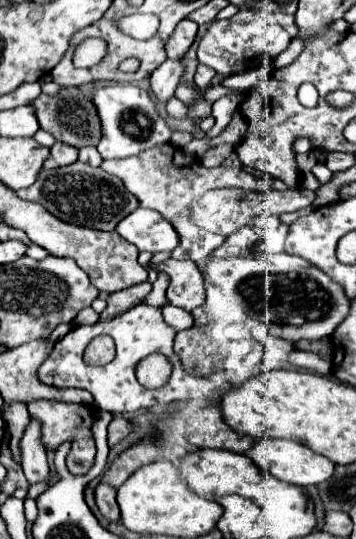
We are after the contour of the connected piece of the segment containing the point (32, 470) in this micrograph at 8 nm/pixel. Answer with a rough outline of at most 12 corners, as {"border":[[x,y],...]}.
{"border":[[29,421],[21,439],[21,467],[29,485],[49,479],[39,423]]}

